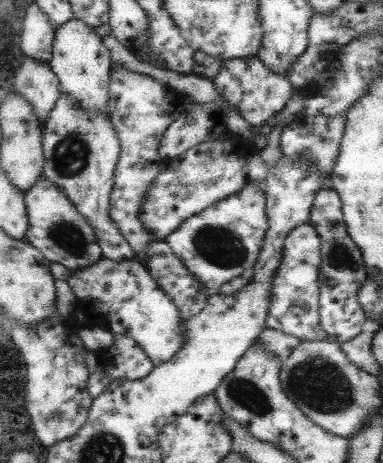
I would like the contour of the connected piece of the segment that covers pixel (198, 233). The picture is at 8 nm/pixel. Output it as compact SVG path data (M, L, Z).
M245 183L239 191L213 203L200 214L189 216L164 241L185 264L189 274L208 290L219 288L235 277L250 278L269 229L265 208L266 194L262 185Z

